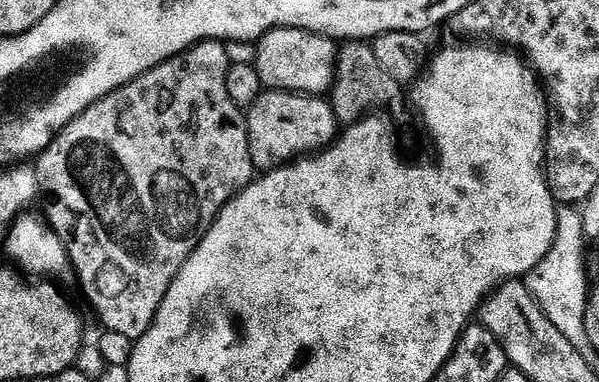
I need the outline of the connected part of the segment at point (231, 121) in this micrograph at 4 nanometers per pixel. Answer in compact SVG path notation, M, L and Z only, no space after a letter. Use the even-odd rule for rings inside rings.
M223 41L198 42L183 54L169 58L132 82L119 86L117 90L111 90L106 97L99 98L90 108L83 110L65 130L60 131L53 142L35 159L34 169L39 193L48 197L46 221L52 231L63 240L71 269L76 269L76 274L80 277L80 286L84 289L85 296L92 301L101 324L106 329L113 330L120 338L135 340L151 328L166 292L170 292L170 284L176 279L186 260L198 248L200 241L210 232L225 204L254 181L246 114L236 107L234 100L230 100L230 92L226 92L229 65L228 48Z

